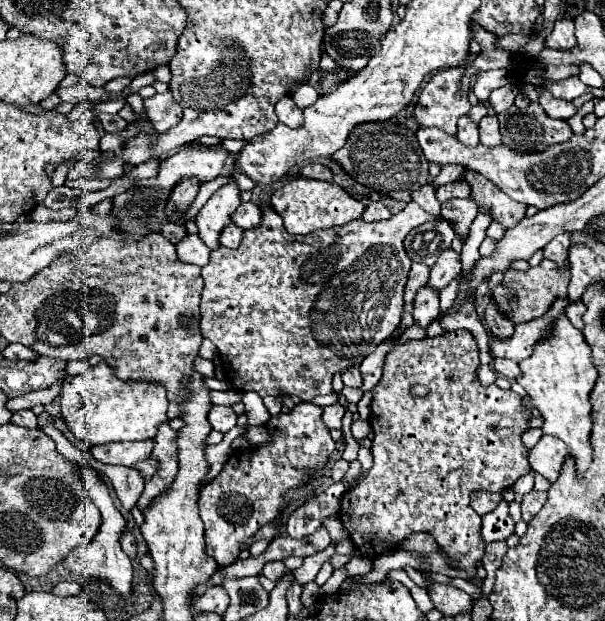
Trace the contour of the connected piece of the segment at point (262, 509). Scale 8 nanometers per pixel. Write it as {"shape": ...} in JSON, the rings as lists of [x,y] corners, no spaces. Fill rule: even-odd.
{"shape":[[[298,403],[290,413],[278,413],[266,423],[270,441],[254,449],[236,449],[226,467],[200,491],[200,519],[206,529],[206,553],[226,567],[238,559],[240,545],[246,543],[258,527],[272,523],[284,507],[282,495],[298,487],[310,471],[316,471],[322,485],[322,467],[334,451],[330,429],[320,419],[322,407]]]}

